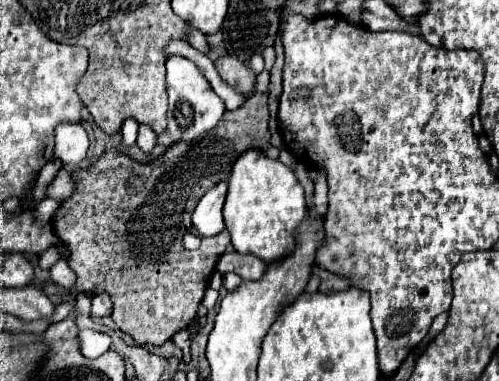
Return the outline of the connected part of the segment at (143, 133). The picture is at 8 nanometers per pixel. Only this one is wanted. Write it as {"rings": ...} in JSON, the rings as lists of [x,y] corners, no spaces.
{"rings":[[[139,125],[138,136],[137,136],[137,145],[141,147],[141,151],[145,151],[145,155],[151,155],[153,147],[157,143],[157,135],[145,127],[145,125]]]}

